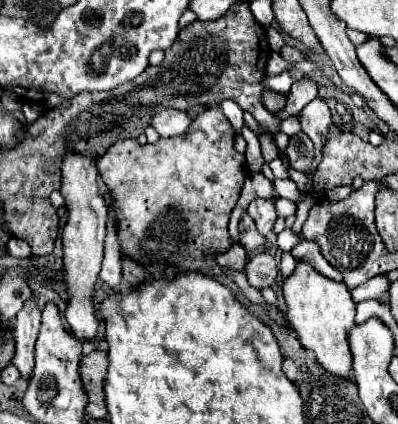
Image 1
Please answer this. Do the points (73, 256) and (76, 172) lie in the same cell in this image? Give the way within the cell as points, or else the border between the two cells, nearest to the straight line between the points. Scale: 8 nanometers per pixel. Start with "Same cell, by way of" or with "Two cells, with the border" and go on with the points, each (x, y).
Same cell, by way of (86, 248)

